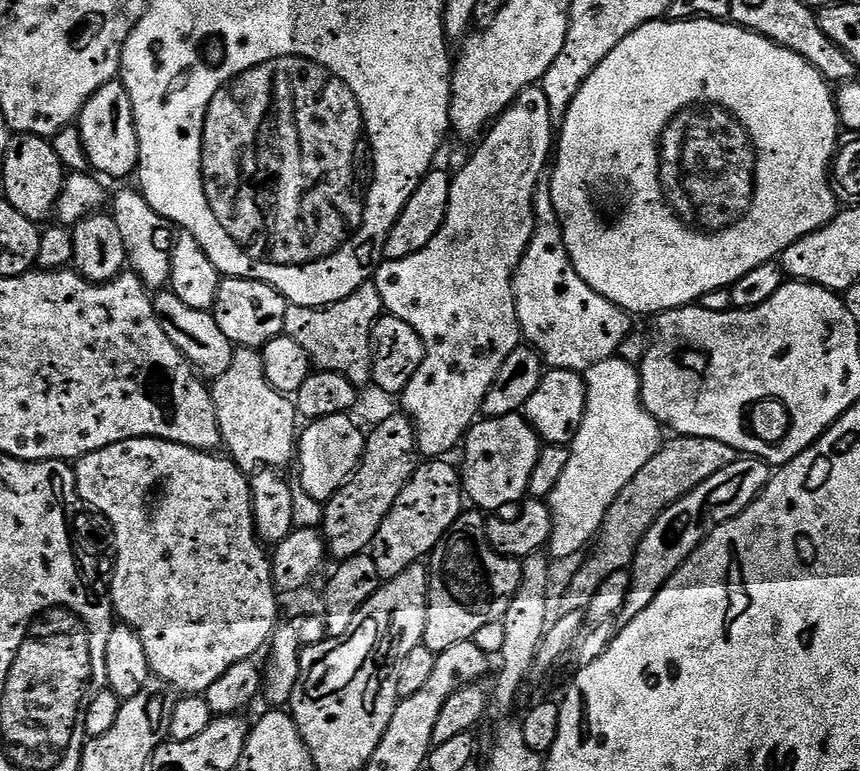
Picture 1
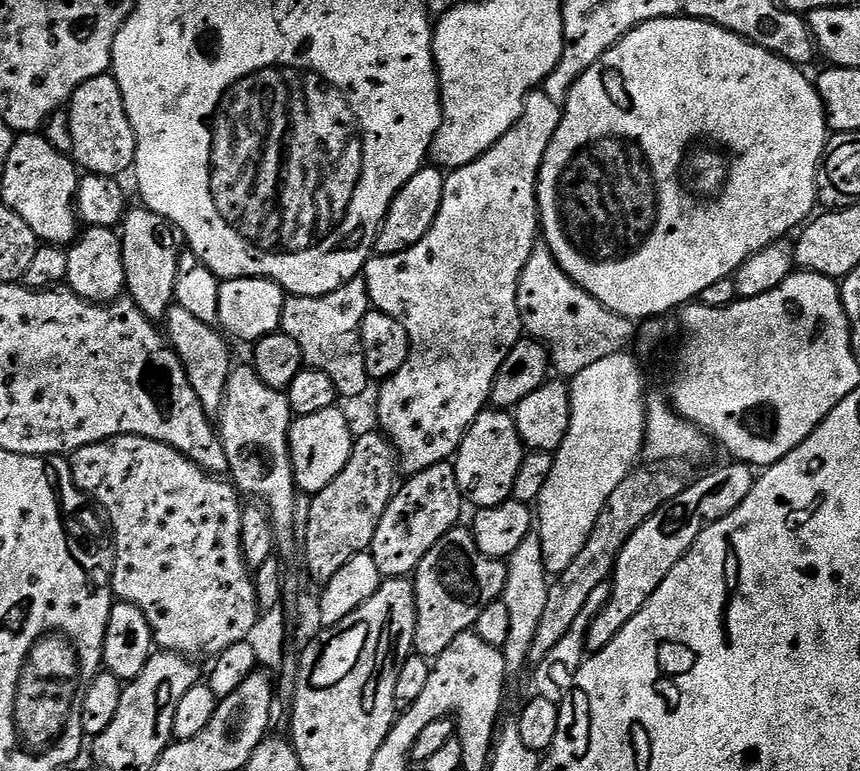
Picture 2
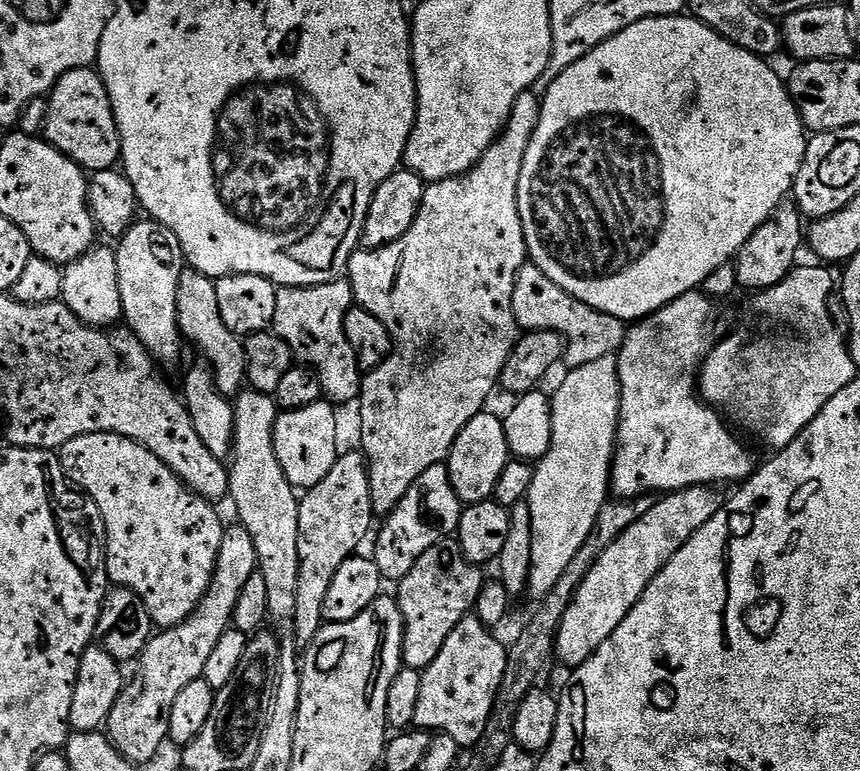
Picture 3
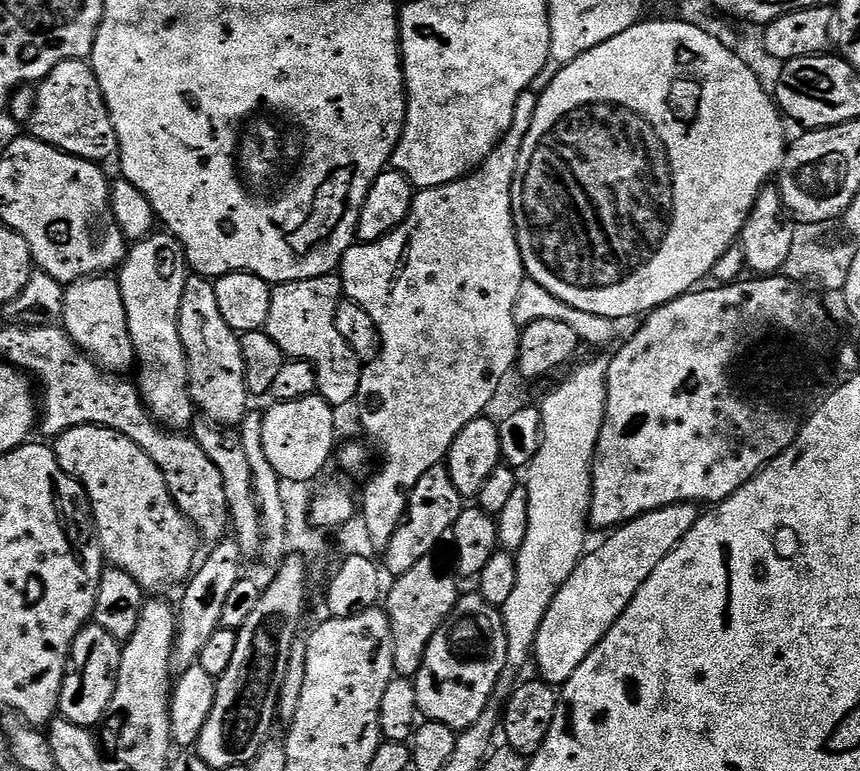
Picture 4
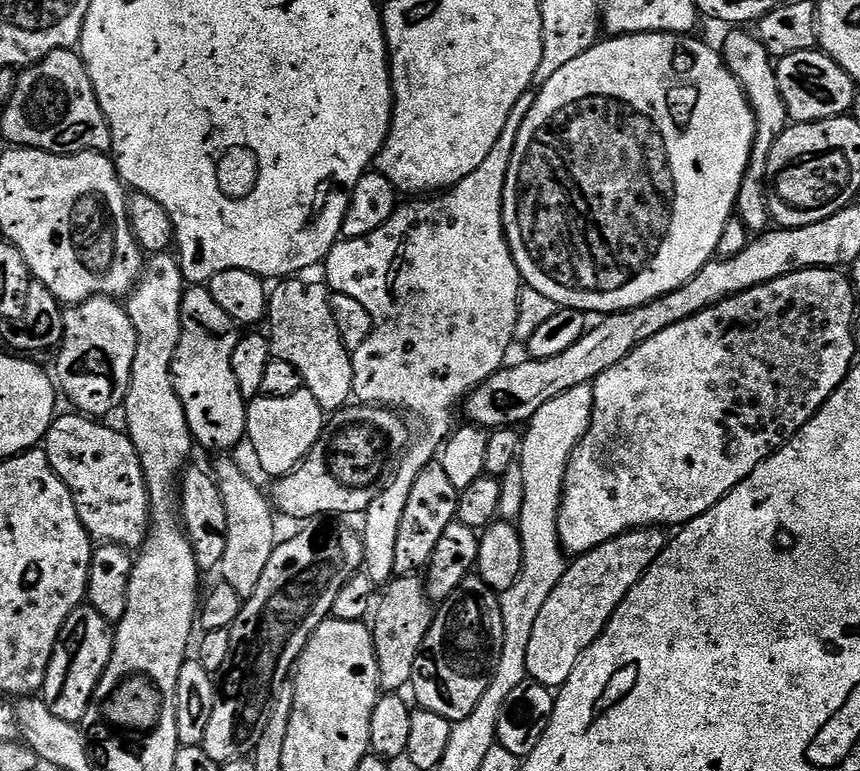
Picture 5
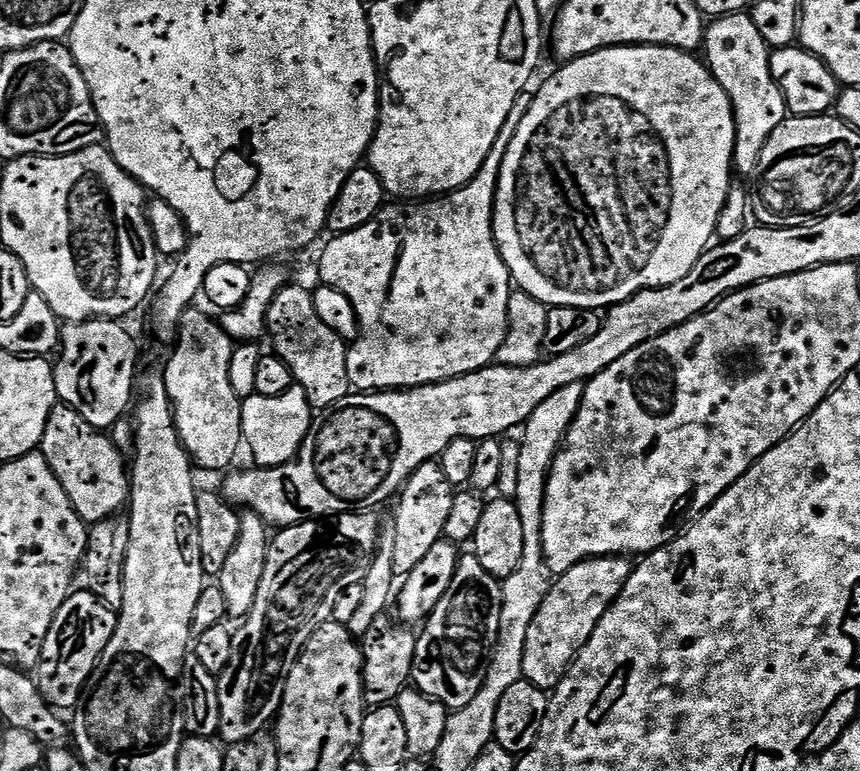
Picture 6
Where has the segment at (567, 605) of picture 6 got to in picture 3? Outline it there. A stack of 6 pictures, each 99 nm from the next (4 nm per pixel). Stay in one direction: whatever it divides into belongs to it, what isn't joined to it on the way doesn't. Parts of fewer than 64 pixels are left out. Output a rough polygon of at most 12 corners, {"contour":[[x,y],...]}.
{"contour":[[661,495],[594,562],[562,618],[572,670],[618,630],[646,586],[725,497]]}

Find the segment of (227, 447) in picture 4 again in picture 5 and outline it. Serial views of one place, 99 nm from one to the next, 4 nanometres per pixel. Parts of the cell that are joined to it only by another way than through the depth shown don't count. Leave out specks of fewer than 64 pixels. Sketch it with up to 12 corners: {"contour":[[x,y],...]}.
{"contour":[[228,457],[214,479],[226,506],[223,583],[247,598],[276,549],[277,513]]}

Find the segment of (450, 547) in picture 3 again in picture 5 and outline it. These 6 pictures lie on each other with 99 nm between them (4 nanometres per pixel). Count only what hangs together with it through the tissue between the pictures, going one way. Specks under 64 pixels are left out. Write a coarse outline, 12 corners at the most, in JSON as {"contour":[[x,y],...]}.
{"contour":[[419,575],[389,580],[370,627],[380,687],[411,685],[433,601]]}

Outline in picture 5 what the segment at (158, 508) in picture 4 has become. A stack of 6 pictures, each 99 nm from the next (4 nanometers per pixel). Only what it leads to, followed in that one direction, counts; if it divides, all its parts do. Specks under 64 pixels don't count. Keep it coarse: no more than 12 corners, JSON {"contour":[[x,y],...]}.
{"contour":[[57,415],[42,451],[93,541],[138,550],[152,507],[123,431]]}

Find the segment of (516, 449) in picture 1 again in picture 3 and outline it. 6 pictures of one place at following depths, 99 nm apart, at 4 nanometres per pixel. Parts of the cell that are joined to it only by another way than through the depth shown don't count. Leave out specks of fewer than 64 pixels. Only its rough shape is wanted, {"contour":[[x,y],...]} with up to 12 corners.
{"contour":[[470,418],[446,461],[460,501],[493,499],[510,453],[503,419]]}

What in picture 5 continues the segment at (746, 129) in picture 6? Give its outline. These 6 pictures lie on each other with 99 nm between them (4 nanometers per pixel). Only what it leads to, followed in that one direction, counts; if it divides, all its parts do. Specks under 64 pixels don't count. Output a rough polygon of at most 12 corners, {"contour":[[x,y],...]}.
{"contour":[[748,30],[724,40],[724,65],[756,119],[735,215],[769,231],[768,159],[788,129],[773,57]]}

